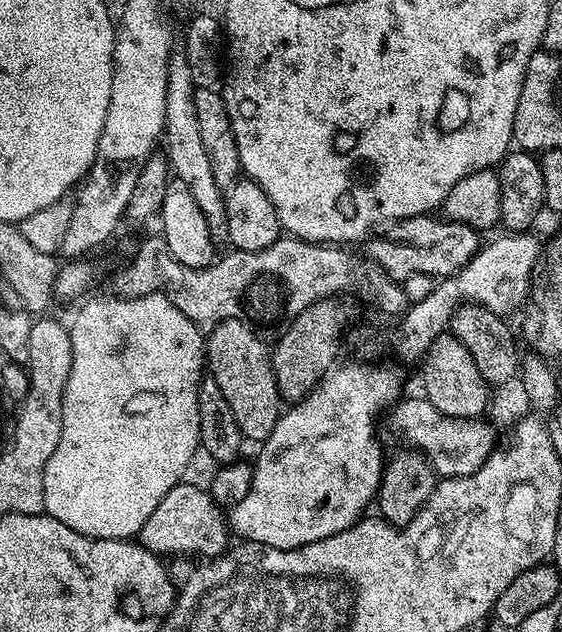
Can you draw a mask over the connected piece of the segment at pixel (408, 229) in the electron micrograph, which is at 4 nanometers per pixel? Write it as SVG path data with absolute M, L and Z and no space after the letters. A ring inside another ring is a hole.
M426 214L412 216L388 225L384 231L377 234L382 234L382 236L374 235L364 245L366 246L364 255L379 266L383 266L385 273L398 282L404 282L416 272L434 278L455 275L461 268L467 267L478 249L482 247L483 240L477 237L480 235L476 228L467 226L458 220L448 218L436 220L437 218L436 215Z

